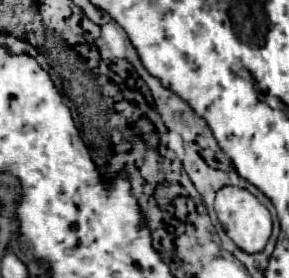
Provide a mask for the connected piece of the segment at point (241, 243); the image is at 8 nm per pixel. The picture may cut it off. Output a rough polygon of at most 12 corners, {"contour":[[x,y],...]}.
{"contour":[[223,187],[215,213],[229,239],[259,253],[271,215],[245,189]]}

